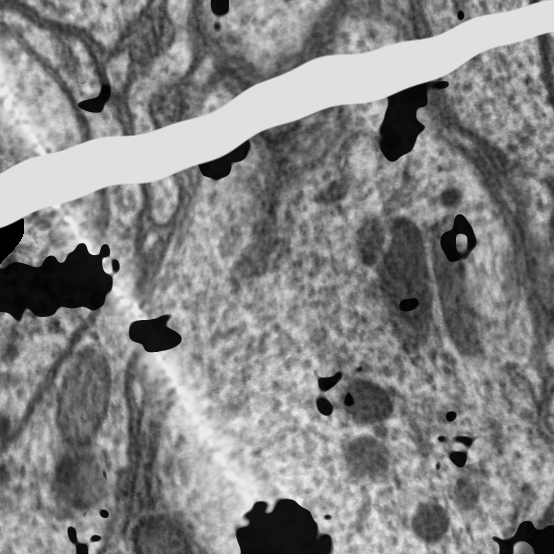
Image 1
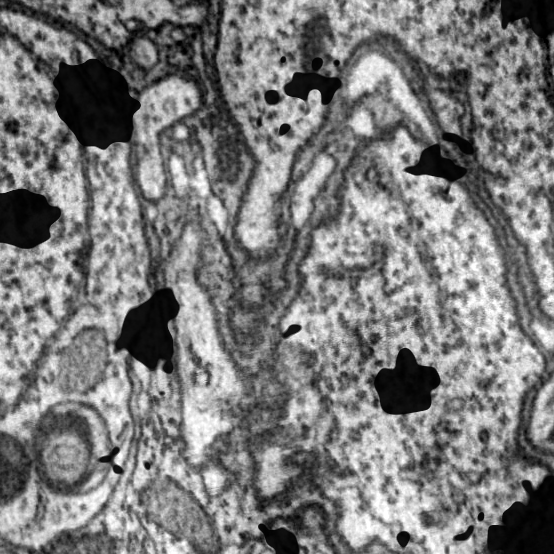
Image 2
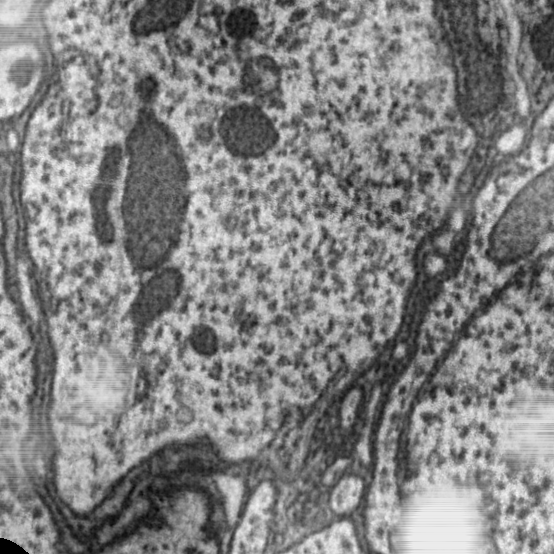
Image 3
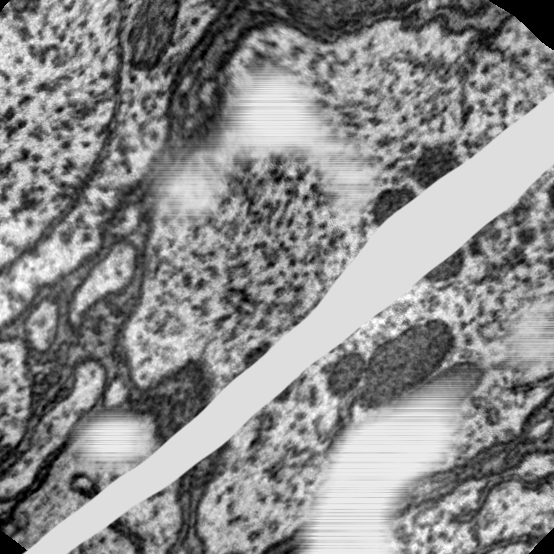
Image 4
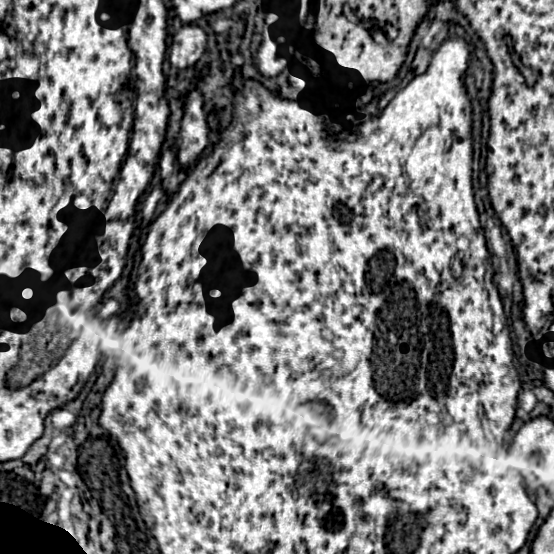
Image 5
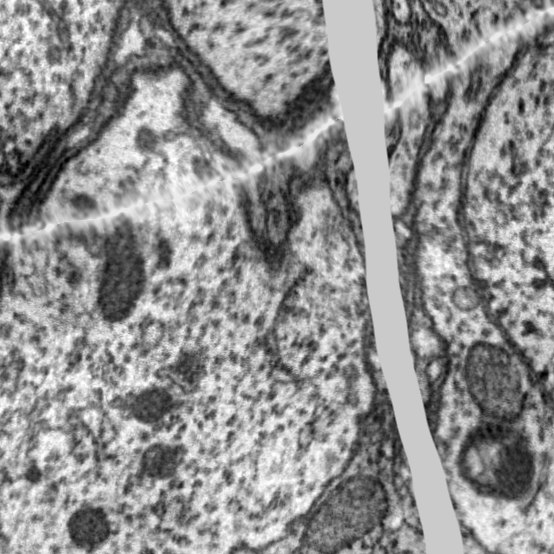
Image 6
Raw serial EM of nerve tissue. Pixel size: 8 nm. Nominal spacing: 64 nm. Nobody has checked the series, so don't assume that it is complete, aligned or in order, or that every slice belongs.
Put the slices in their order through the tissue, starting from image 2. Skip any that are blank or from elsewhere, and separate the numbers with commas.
2, 6, 1, 4, 5, 3

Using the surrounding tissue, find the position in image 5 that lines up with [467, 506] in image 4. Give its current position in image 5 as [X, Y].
[541, 304]

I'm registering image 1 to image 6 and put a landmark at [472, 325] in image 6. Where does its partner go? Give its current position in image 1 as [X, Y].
[107, 330]

